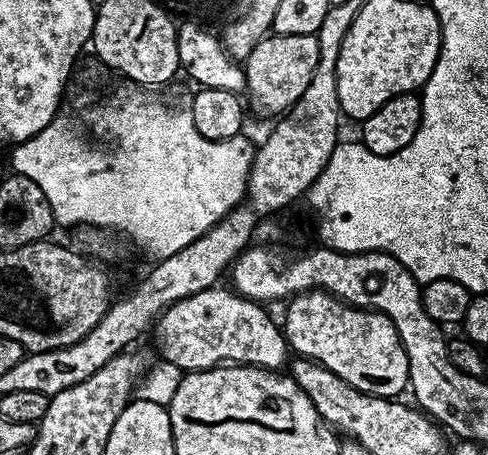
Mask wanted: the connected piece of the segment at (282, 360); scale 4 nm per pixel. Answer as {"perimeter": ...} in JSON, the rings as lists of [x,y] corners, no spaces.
{"perimeter":[[[222,288],[196,291],[196,295],[180,299],[158,318],[152,337],[158,340],[161,360],[183,371],[217,369],[227,363],[281,370],[288,361],[288,346],[279,322],[277,325],[259,302],[241,297],[233,288]]]}

